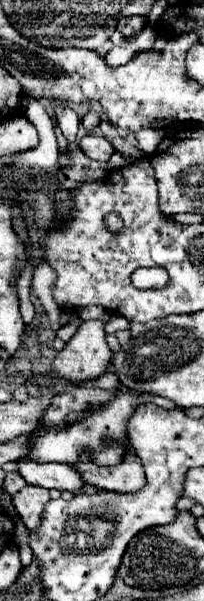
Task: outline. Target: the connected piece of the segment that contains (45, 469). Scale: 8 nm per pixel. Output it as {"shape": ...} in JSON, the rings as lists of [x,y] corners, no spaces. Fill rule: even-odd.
{"shape":[[[21,459],[19,473],[29,485],[69,491],[73,495],[81,493],[85,485],[85,479],[75,467],[65,467],[61,463],[29,463],[29,459]]]}

